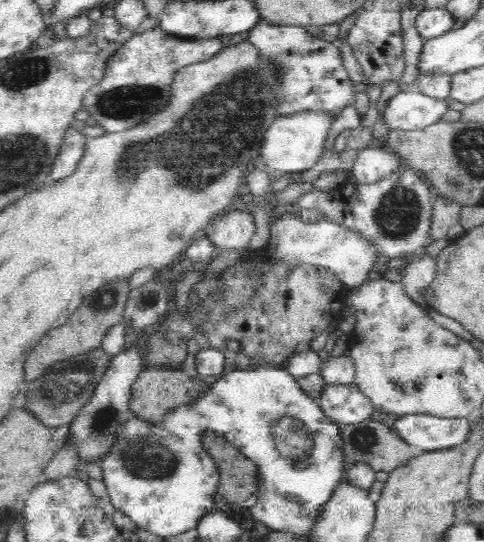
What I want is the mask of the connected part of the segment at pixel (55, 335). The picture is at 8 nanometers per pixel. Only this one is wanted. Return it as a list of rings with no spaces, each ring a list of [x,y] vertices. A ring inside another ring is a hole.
[[[117,280],[111,284],[105,284],[93,291],[91,296],[85,298],[85,302],[77,308],[77,312],[69,318],[69,322],[59,328],[52,328],[41,339],[41,342],[31,350],[27,364],[24,366],[25,380],[29,384],[33,378],[41,377],[49,368],[55,368],[63,359],[99,349],[105,333],[124,318],[124,310],[129,296],[129,282]]]

